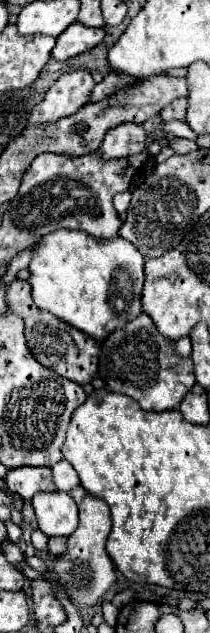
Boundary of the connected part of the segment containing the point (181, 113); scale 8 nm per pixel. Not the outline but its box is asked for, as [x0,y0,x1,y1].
[161,100,187,122]

